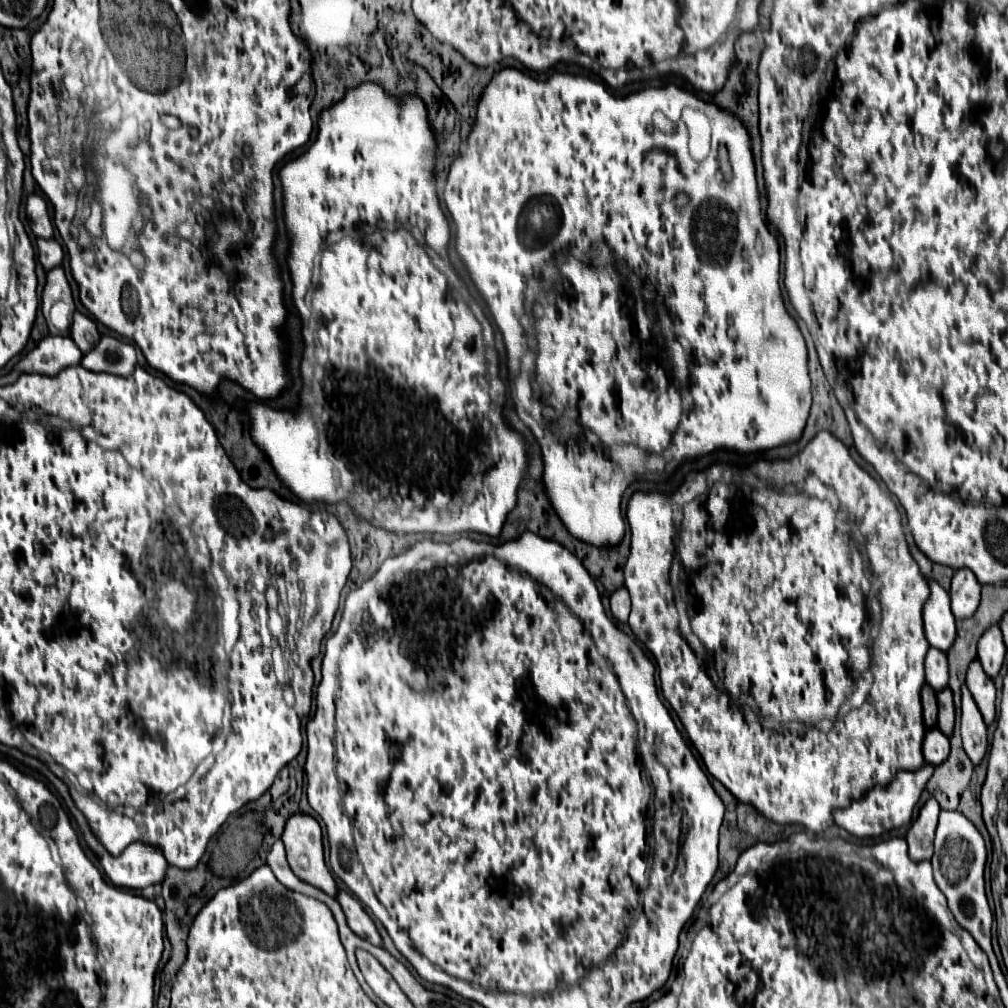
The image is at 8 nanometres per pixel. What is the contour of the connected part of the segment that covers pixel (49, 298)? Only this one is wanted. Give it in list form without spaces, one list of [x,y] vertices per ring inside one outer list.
[[[54,267],[46,273],[46,287],[42,291],[42,313],[44,313],[46,321],[48,321],[48,311],[50,311],[52,303],[56,303],[56,301],[74,305],[72,291],[70,291],[70,285],[68,285],[68,279],[66,279],[62,267]]]

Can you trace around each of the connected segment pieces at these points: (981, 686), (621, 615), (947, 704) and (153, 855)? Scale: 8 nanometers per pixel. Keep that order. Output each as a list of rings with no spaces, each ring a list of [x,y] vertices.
[[[972,661],[968,667],[966,687],[970,689],[986,725],[990,725],[996,715],[996,689],[992,679],[982,671],[982,665],[978,661]]]
[[[622,587],[622,589],[616,589],[612,595],[610,595],[610,611],[614,615],[614,619],[626,623],[628,621],[628,613],[630,613],[630,595],[628,591]]]
[[[942,689],[936,693],[938,699],[938,729],[944,735],[952,735],[954,729],[954,701],[952,701],[952,691]]]
[[[64,801],[66,805],[68,805],[68,809],[70,809],[70,813],[72,813],[72,817],[76,819],[76,823],[78,823],[78,827],[80,827],[80,833],[82,833],[82,839],[86,841],[86,845],[96,853],[96,857],[98,857],[98,861],[100,861],[100,865],[102,865],[102,869],[104,869],[104,873],[108,875],[108,879],[116,885],[116,887],[130,887],[130,889],[144,889],[144,887],[148,887],[148,885],[156,885],[156,883],[162,883],[162,879],[164,879],[164,873],[166,873],[166,869],[168,869],[168,863],[166,863],[166,859],[162,859],[162,853],[160,851],[156,851],[154,847],[150,847],[150,845],[144,845],[144,843],[132,843],[130,847],[126,847],[124,849],[124,853],[122,855],[118,855],[118,857],[114,857],[114,855],[110,855],[100,843],[98,843],[98,839],[94,839],[94,835],[92,835],[92,831],[90,831],[90,827],[88,827],[88,823],[86,823],[86,819],[82,817],[82,813],[74,807],[74,801]]]

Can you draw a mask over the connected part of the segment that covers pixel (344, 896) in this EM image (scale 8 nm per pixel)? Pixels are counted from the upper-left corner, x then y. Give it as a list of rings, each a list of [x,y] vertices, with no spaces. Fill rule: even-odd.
[[[338,891],[336,893],[336,901],[340,903],[344,915],[346,915],[346,923],[348,927],[362,939],[374,943],[374,945],[382,945],[380,941],[380,935],[376,931],[376,925],[374,921],[370,919],[370,915],[362,909],[362,905],[346,891]]]

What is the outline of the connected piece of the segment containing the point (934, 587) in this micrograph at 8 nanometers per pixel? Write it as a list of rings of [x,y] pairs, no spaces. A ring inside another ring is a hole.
[[[928,579],[928,585],[930,585],[930,597],[926,599],[922,609],[924,635],[930,647],[948,651],[956,635],[956,621],[950,611],[950,595],[934,579]]]

